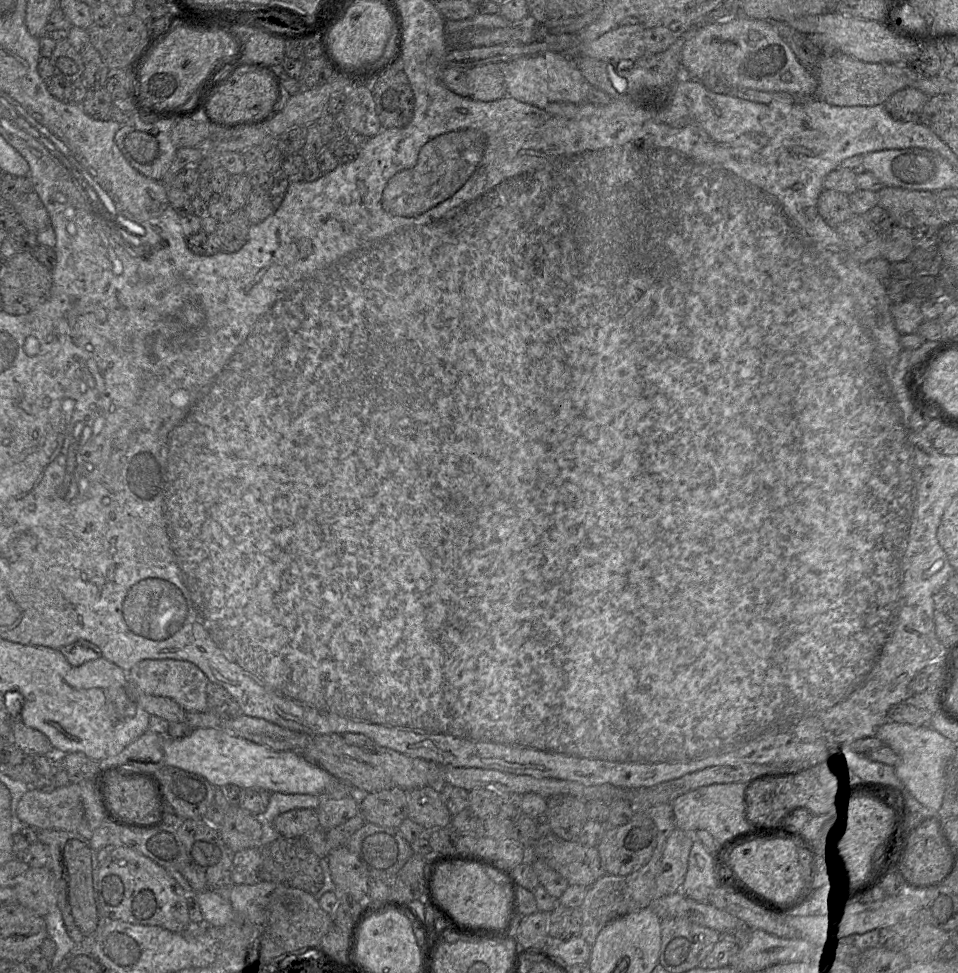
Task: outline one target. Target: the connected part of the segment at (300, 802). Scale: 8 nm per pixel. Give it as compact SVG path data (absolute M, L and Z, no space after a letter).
M272 792L265 811L261 815L256 815L262 824L261 846L267 845L281 836L273 826L278 815L294 809L315 810L321 801L321 797L323 796Z

